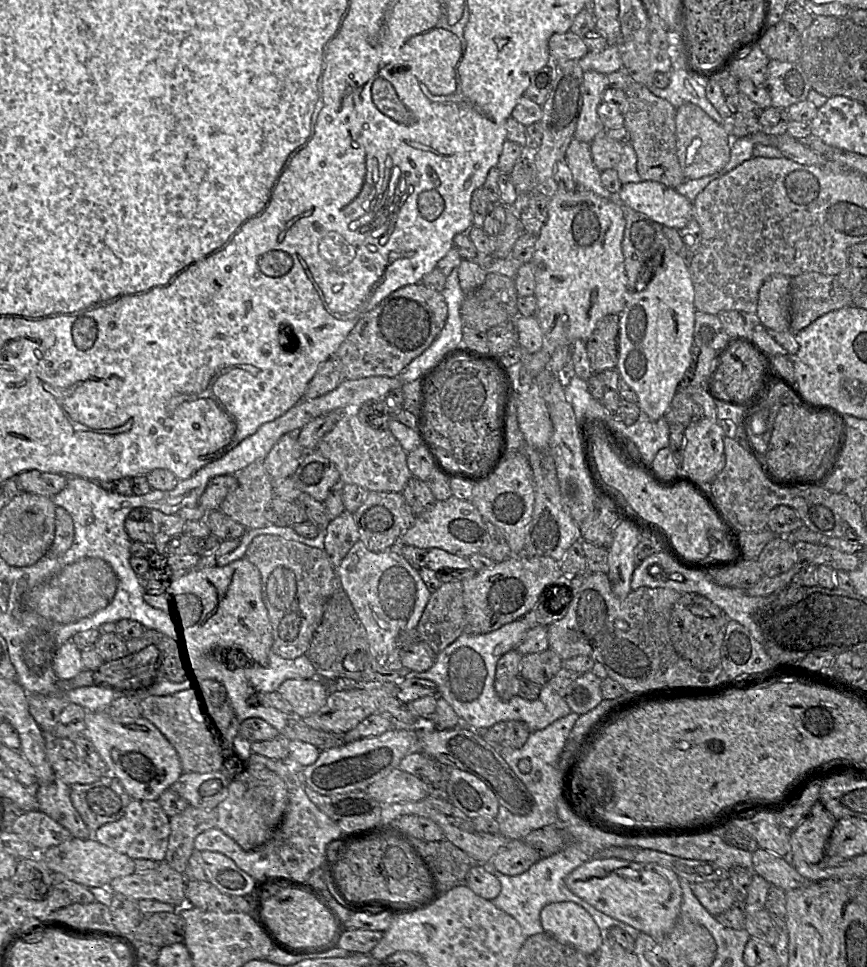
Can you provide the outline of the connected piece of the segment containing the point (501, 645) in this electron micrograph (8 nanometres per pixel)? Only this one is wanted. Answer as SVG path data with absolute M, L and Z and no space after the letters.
M517 619L486 634L475 635L464 632L453 643L437 654L435 664L429 670L420 672L419 678L434 682L438 686L439 697L451 705L456 714L462 719L462 722L469 728L490 728L499 722L518 720L525 722L531 732L543 730L556 720L571 713L571 709L565 699L559 696L550 684L546 684L540 689L540 695L534 701L528 701L519 696L514 696L507 701L502 700L497 695L494 686L498 660L504 654L516 648L528 629L523 619Z

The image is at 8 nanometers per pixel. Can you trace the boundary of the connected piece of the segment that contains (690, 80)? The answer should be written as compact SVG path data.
M681 65L679 69L672 69L669 73L669 84L661 89L654 86L648 86L650 91L668 102L676 109L685 103L692 103L699 106L715 122L728 125L715 107L706 97L705 82L689 74L685 67Z

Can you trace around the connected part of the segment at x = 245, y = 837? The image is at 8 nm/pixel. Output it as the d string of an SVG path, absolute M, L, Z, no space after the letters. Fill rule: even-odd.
M263 765L246 767L233 778L227 796L214 809L217 814L216 828L220 829L246 850L263 844L281 823L288 805L288 791L284 781Z

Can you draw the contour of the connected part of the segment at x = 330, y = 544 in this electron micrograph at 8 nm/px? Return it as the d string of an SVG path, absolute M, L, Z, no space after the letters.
M345 510L328 523L324 539L324 550L335 569L359 540L358 528L352 513Z

